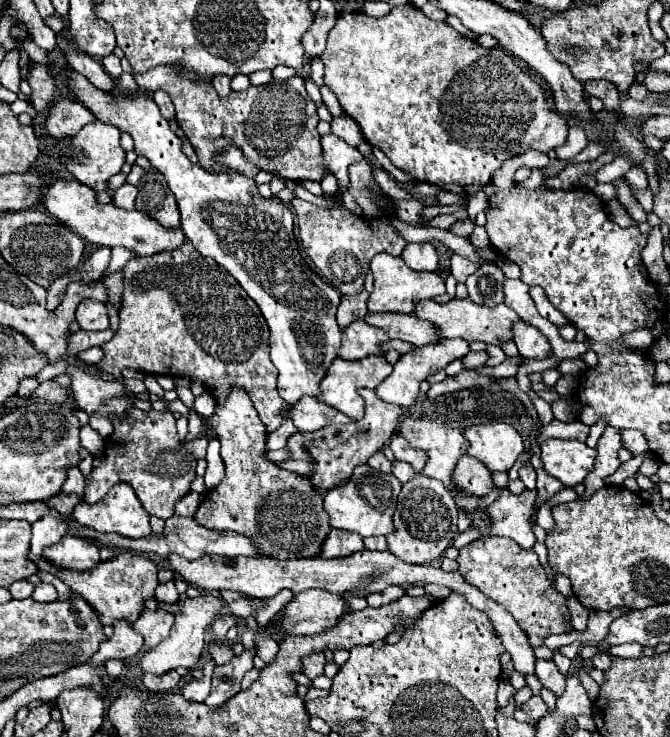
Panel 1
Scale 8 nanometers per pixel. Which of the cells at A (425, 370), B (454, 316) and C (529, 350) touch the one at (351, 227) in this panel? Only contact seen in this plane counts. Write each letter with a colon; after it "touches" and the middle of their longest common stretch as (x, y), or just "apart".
A: apart
B: apart
C: apart

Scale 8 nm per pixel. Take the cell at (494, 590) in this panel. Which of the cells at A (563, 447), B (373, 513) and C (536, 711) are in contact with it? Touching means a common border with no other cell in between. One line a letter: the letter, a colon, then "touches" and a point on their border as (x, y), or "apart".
A: apart
B: apart
C: apart

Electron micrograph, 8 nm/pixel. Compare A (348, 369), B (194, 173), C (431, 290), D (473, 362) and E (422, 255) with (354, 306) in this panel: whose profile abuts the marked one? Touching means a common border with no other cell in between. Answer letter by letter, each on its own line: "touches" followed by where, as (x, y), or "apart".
A: apart
B: touches (336, 313)
C: touches (366, 302)
D: apart
E: apart

